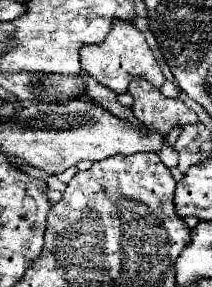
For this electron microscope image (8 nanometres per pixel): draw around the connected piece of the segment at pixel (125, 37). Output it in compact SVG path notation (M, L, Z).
M114 19L108 37L102 43L80 47L80 63L82 63L84 73L92 75L98 83L102 83L104 87L108 87L116 93L124 93L128 89L128 83L136 77L142 77L142 79L154 83L156 87L160 87L166 81L144 35L134 27L134 23L122 21L122 19Z

